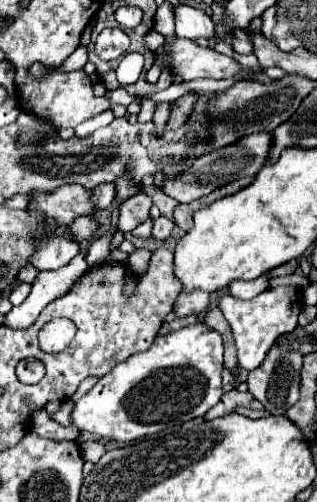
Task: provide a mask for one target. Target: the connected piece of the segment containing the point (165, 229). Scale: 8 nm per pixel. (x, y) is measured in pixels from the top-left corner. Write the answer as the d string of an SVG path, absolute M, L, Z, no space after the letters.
M159 216L159 218L153 220L153 232L151 232L153 238L167 240L169 234L171 234L171 230L173 230L173 220L169 220L165 216Z

